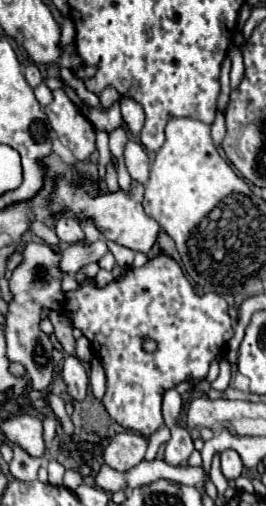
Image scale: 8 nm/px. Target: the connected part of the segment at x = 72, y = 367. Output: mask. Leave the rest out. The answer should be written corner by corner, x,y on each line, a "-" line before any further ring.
65,356
63,370
61,370
63,382
69,388
69,394
73,400
83,400
89,388
89,376
85,364
77,356

